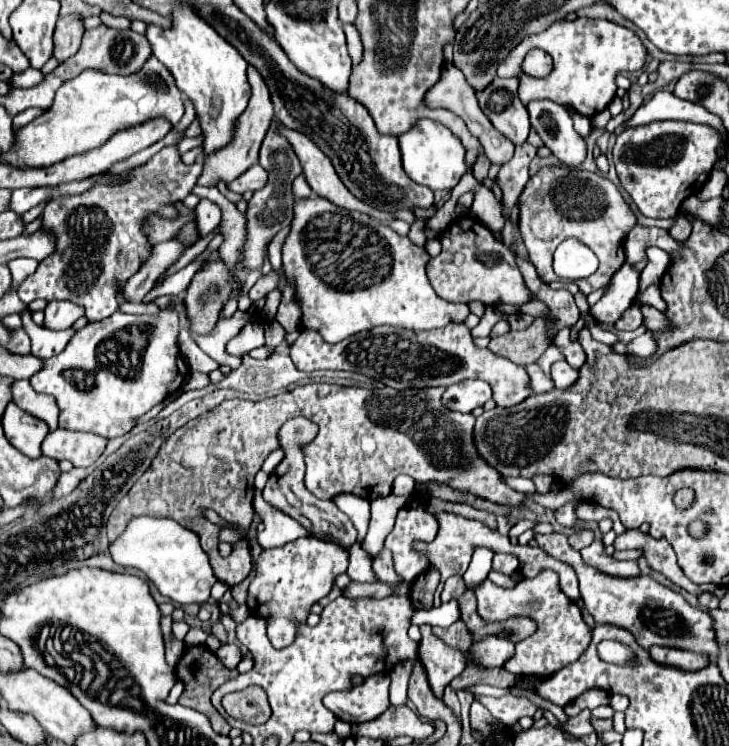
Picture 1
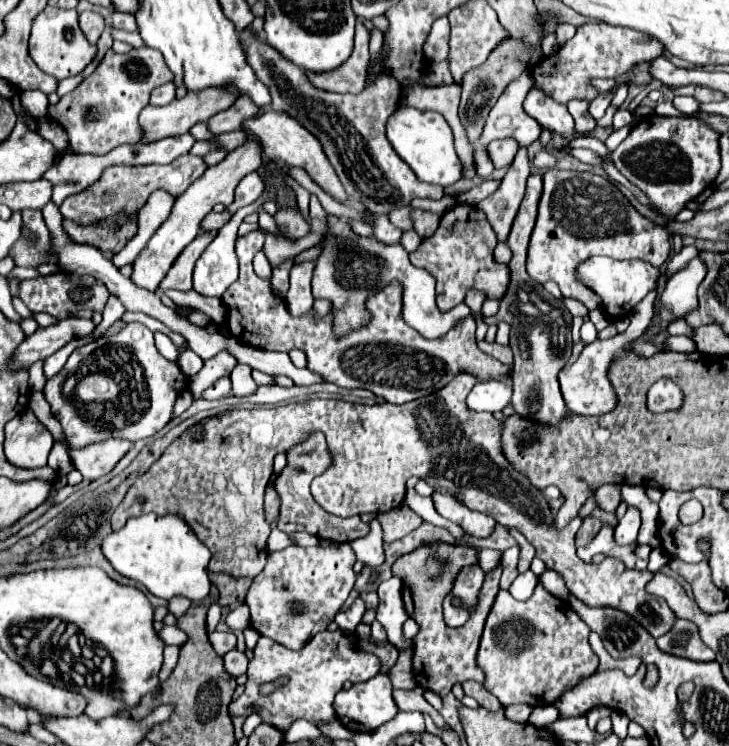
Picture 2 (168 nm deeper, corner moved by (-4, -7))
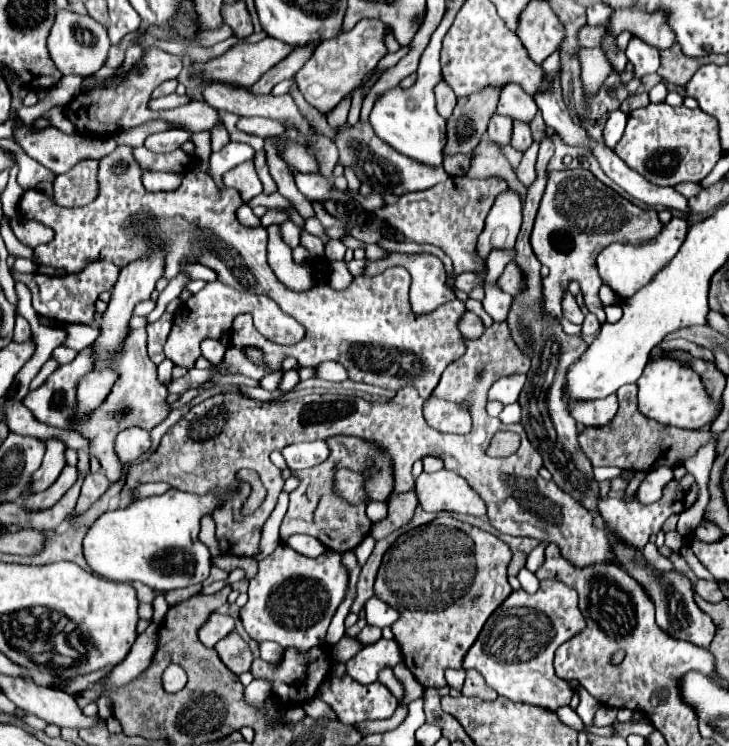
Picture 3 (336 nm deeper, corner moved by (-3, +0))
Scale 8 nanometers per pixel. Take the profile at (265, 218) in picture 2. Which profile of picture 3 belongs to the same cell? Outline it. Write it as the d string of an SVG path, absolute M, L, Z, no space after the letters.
M285 221L285 223L281 223L280 229L283 240L292 249L300 245L301 229L292 221Z

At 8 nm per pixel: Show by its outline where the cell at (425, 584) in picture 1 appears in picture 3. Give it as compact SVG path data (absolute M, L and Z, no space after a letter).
M447 513L417 527L413 535L411 531L399 535L391 549L387 549L377 571L373 595L401 613L401 617L391 625L391 631L395 633L403 663L423 687L445 687L445 669L461 669L463 655L475 643L485 621L513 591L507 583L509 561L511 549L507 543L487 531L453 519Z

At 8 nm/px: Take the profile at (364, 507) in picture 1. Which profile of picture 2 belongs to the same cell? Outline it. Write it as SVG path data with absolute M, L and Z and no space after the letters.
M372 518L368 522L370 532L368 536L364 536L362 540L354 540L350 542L352 550L356 552L356 560L362 562L366 568L378 570L384 564L384 548L382 548L382 526L378 522L378 518Z

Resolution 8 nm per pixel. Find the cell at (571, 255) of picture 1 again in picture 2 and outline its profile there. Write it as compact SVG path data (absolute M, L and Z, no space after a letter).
M592 256L576 266L576 278L600 296L606 314L614 320L628 316L636 308L636 304L652 288L656 288L658 276L660 276L660 270L644 260L614 260L614 258Z

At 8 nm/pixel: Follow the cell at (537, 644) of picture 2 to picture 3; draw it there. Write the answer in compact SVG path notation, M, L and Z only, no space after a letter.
M545 579L535 595L513 591L507 601L503 601L503 605L487 619L475 645L467 651L463 669L477 669L489 687L511 701L555 711L569 705L573 688L555 675L553 655L555 649L577 635L583 625L585 619L577 607L575 589L561 581Z

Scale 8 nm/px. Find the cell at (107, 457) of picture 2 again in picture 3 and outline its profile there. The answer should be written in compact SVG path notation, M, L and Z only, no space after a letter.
M139 427L125 429L115 439L115 449L123 463L131 463L139 459L145 451L149 451L149 447L151 447L151 435L147 429L139 429Z

